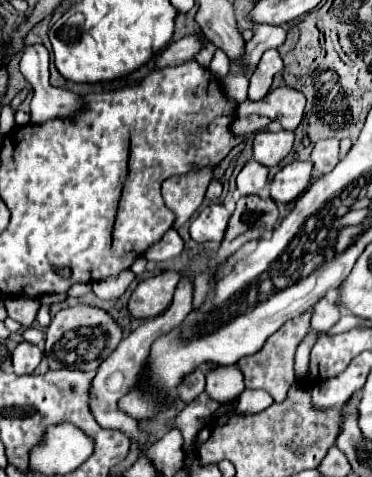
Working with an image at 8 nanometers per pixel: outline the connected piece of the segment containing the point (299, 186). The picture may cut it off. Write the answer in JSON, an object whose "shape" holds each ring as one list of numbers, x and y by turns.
{"shape":[[299,160,281,168,271,182,271,198,283,204,297,200,309,186,311,170,313,170,311,162,299,162]]}

